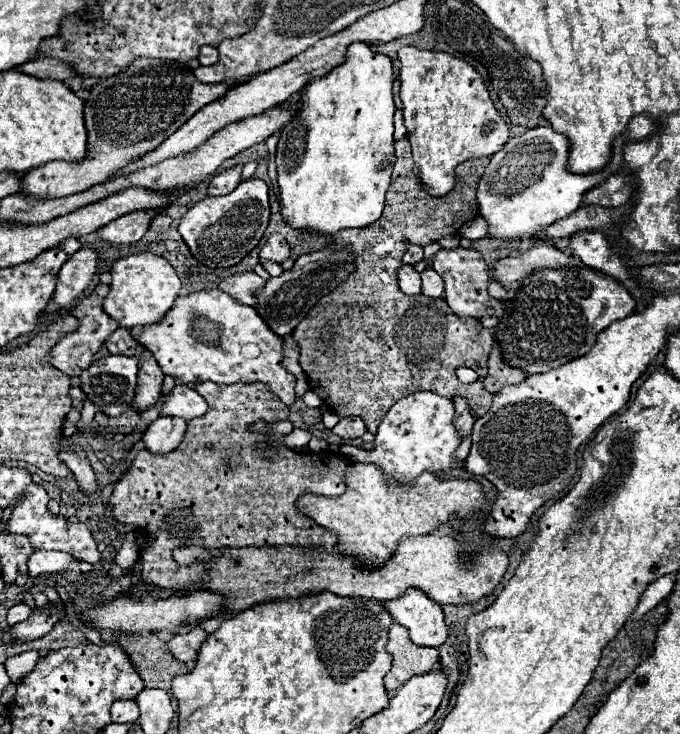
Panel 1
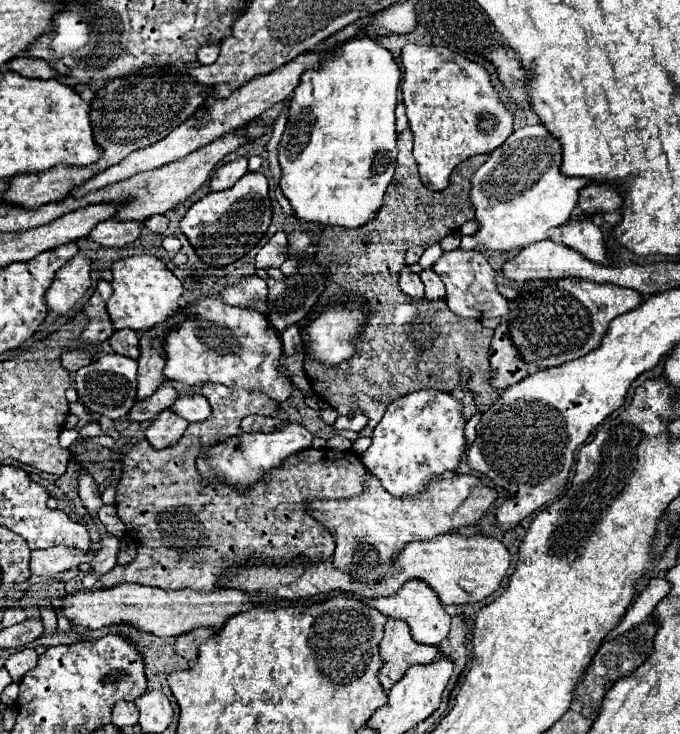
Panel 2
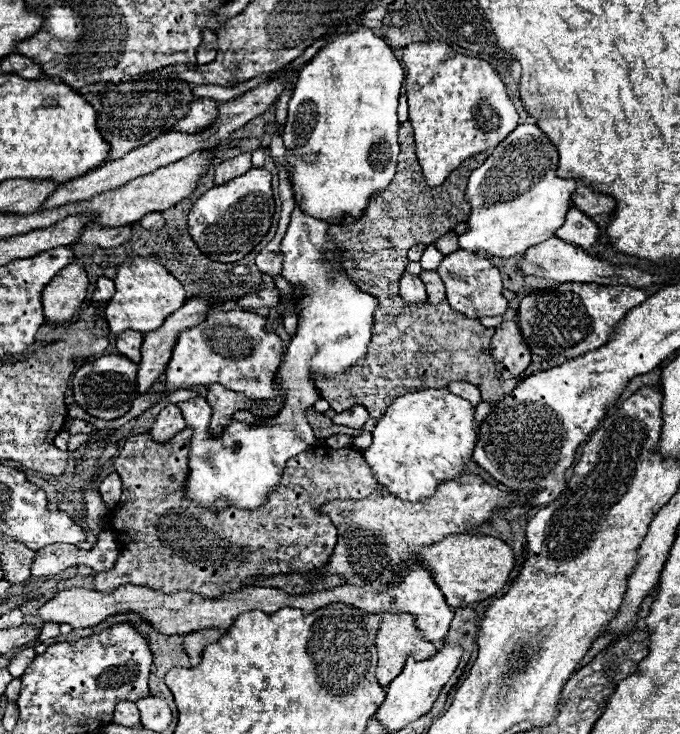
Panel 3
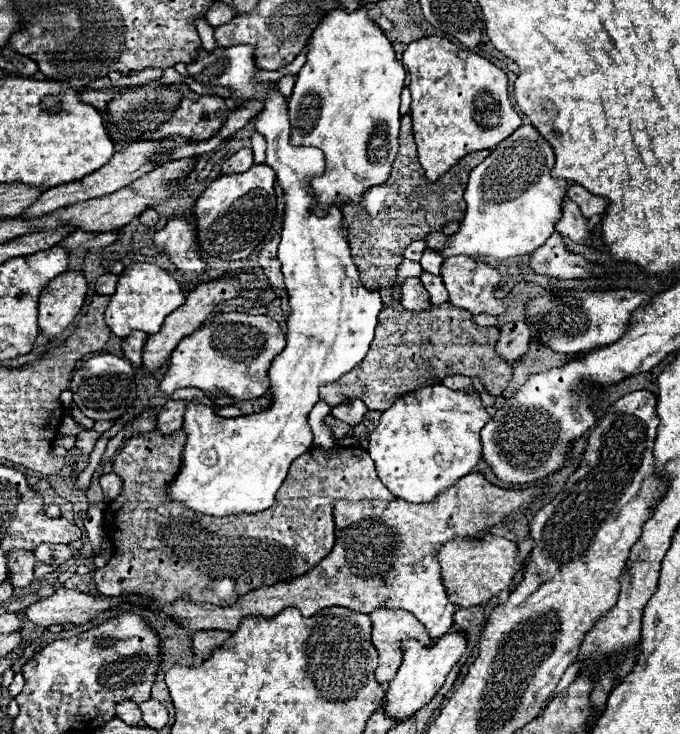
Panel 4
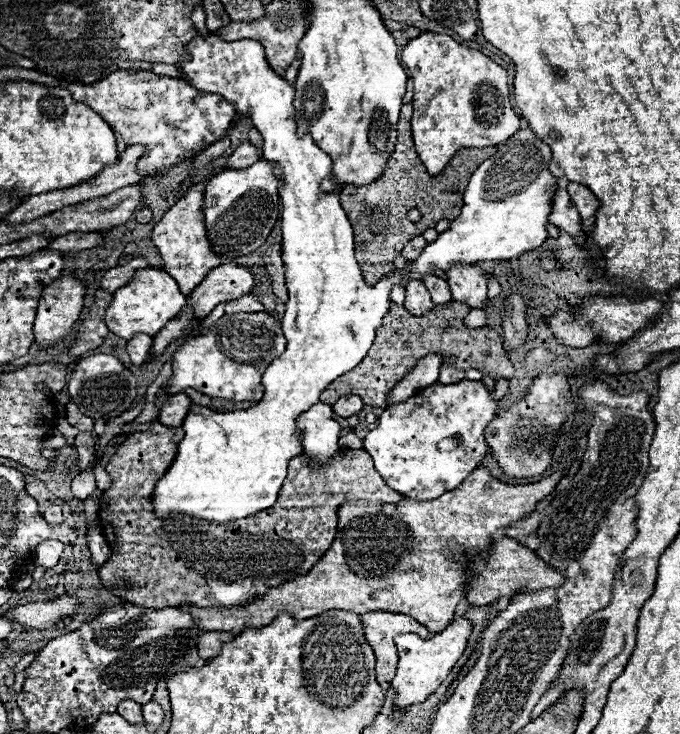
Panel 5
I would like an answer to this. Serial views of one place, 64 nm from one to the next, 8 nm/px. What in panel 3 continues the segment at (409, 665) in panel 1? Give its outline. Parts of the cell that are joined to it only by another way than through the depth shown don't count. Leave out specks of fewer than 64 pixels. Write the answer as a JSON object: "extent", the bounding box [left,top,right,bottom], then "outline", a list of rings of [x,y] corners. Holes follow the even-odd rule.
{"extent":[374,612,436,686],"outline":[[[380,612],[378,616],[382,622],[374,642],[378,648],[376,678],[382,686],[386,686],[400,674],[400,668],[410,654],[414,654],[416,660],[422,660],[424,656],[432,656],[432,652],[436,652],[436,646],[424,640],[422,632],[416,626],[416,620],[410,614]]]}

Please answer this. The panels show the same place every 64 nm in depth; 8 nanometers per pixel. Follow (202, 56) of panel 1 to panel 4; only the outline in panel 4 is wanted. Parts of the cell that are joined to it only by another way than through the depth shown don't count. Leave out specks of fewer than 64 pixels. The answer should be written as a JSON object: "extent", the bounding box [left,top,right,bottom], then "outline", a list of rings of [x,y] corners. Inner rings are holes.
{"extent":[196,18,216,50],"outline":[[[196,18],[196,30],[200,34],[200,40],[202,40],[202,46],[212,50],[216,46],[216,40],[214,40],[214,28],[204,20],[204,18]]]}

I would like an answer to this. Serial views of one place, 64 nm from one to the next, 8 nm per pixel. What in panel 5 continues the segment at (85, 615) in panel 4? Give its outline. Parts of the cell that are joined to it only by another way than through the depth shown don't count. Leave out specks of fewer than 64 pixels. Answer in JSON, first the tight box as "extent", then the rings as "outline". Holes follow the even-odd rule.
{"extent":[10,596,74,628],"outline":[[[60,596],[52,602],[32,602],[16,606],[10,612],[10,620],[22,628],[52,628],[64,616],[74,614],[74,596]]]}

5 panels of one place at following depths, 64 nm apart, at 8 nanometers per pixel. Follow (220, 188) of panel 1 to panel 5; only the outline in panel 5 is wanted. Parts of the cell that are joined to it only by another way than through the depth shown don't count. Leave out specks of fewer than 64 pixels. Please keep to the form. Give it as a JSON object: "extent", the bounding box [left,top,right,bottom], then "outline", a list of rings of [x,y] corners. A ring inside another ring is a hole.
{"extent":[228,140,262,168],"outline":[[[246,140],[246,142],[240,144],[240,146],[234,150],[234,154],[228,158],[228,168],[248,168],[248,164],[252,164],[252,162],[256,162],[256,160],[262,160],[262,158],[258,156],[258,148],[256,148],[250,140]]]}

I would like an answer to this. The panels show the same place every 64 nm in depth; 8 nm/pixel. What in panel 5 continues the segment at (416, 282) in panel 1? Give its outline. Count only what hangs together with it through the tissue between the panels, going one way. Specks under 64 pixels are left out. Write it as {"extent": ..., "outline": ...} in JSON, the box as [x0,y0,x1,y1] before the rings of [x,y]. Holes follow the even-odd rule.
{"extent":[404,280,434,316],"outline":[[[412,280],[412,284],[408,284],[404,308],[414,316],[424,316],[434,308],[434,304],[430,300],[430,292],[426,290],[426,286],[420,280]]]}

